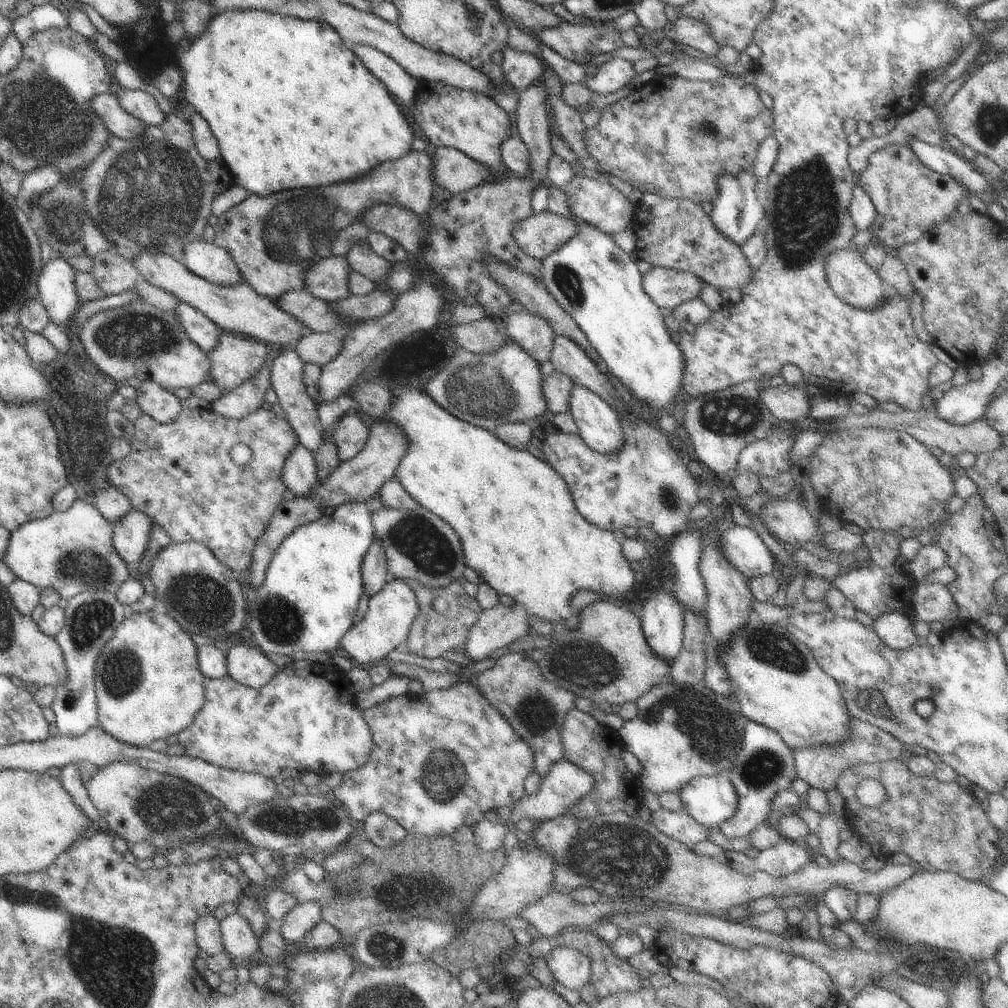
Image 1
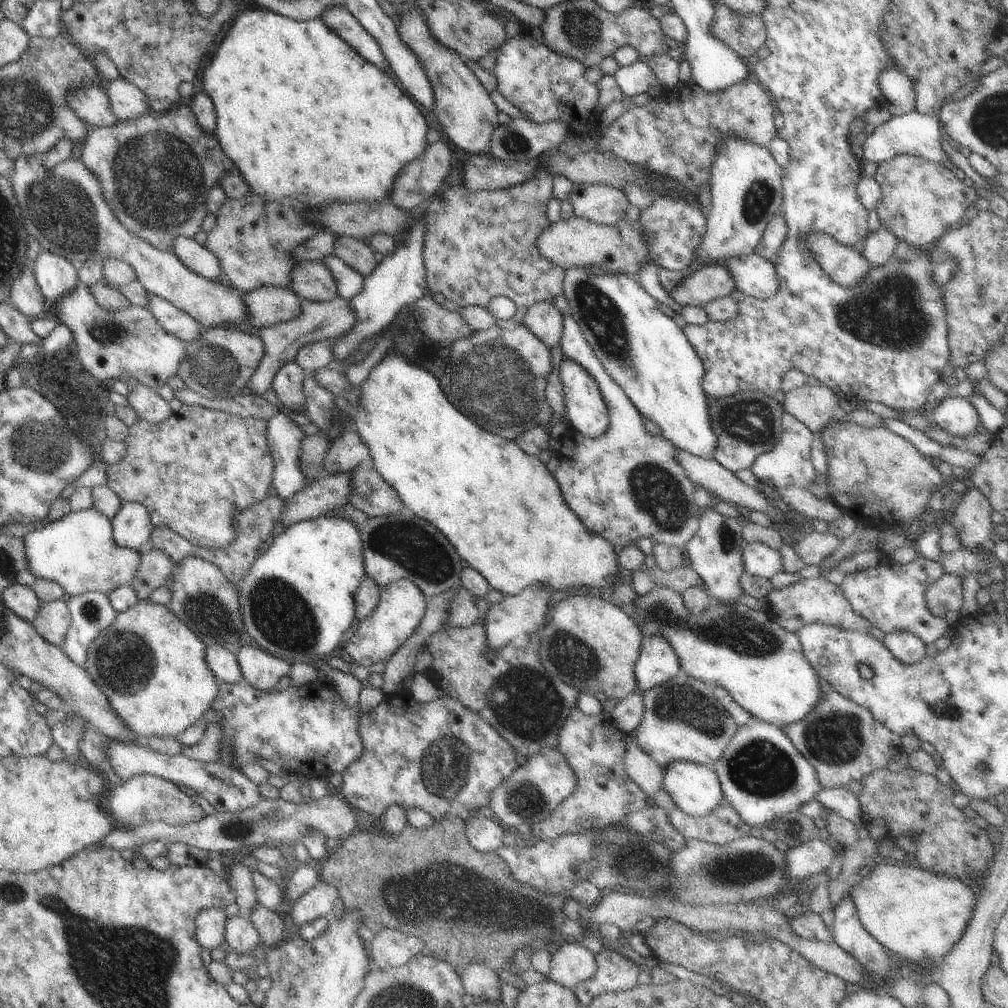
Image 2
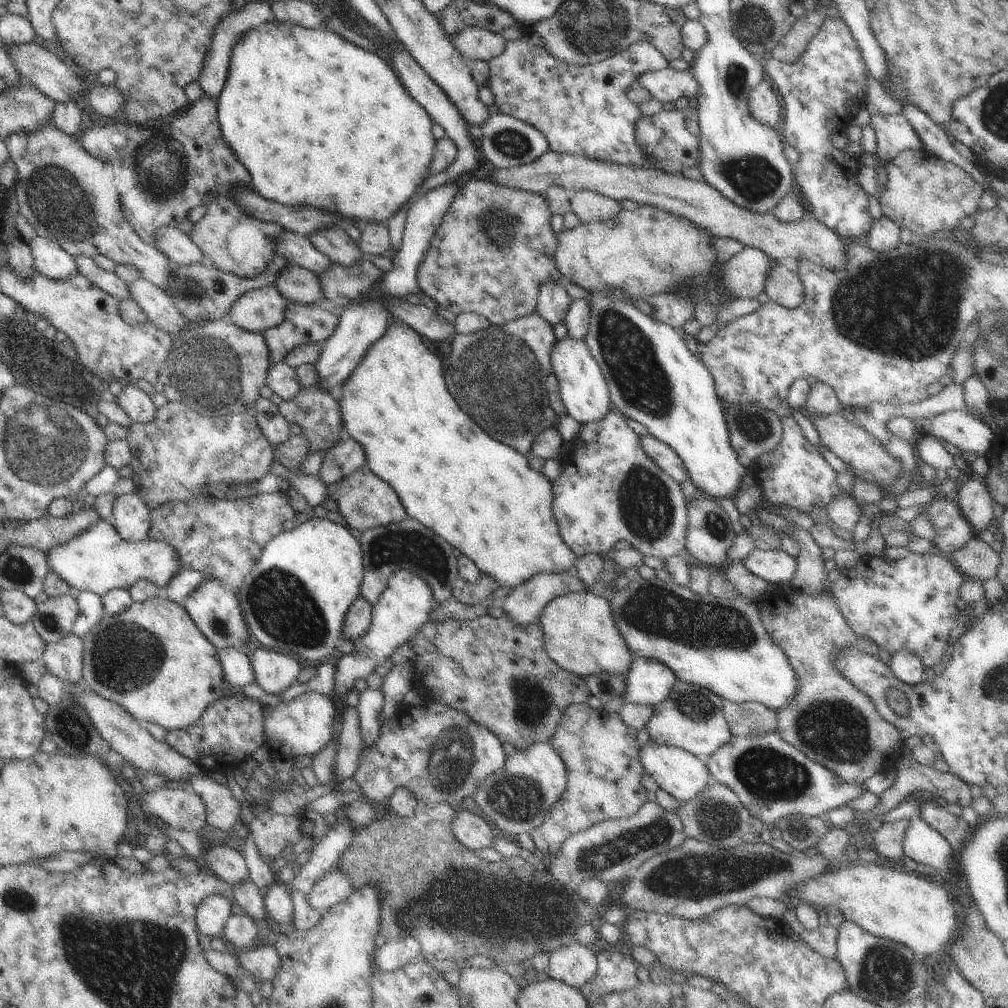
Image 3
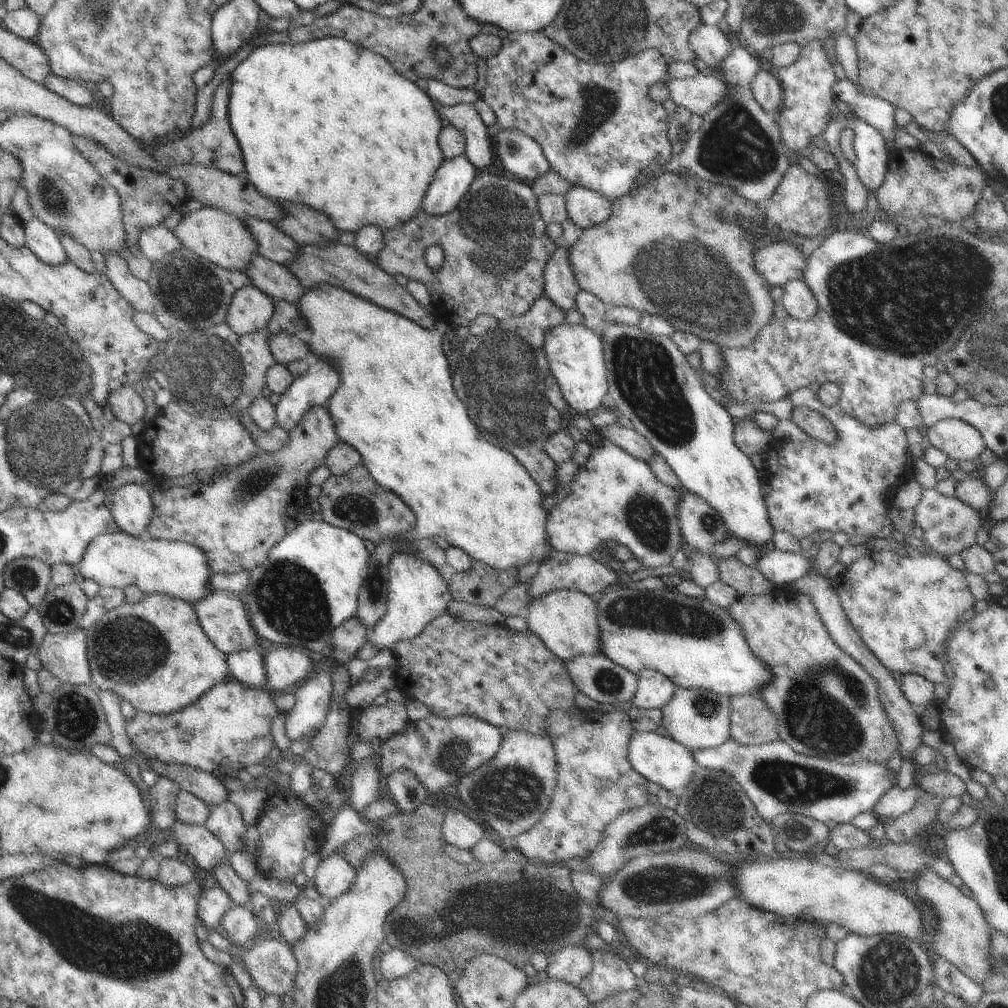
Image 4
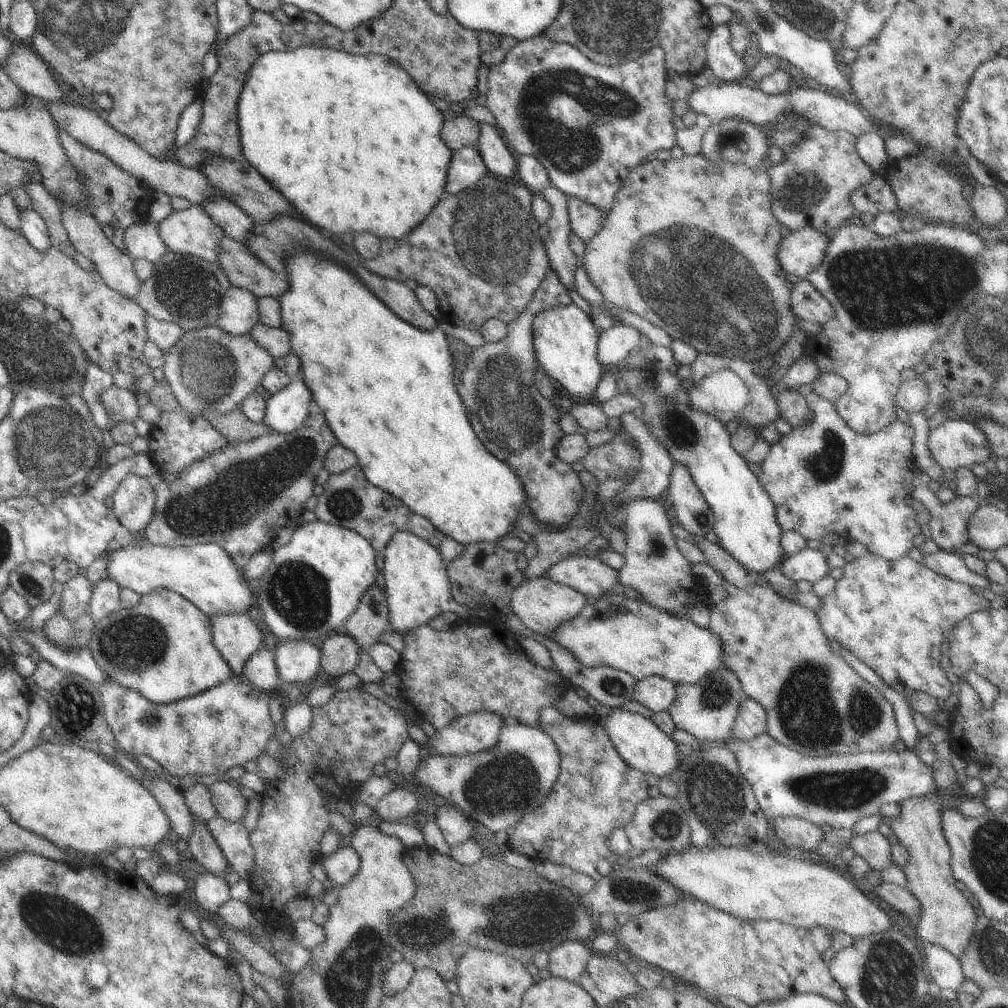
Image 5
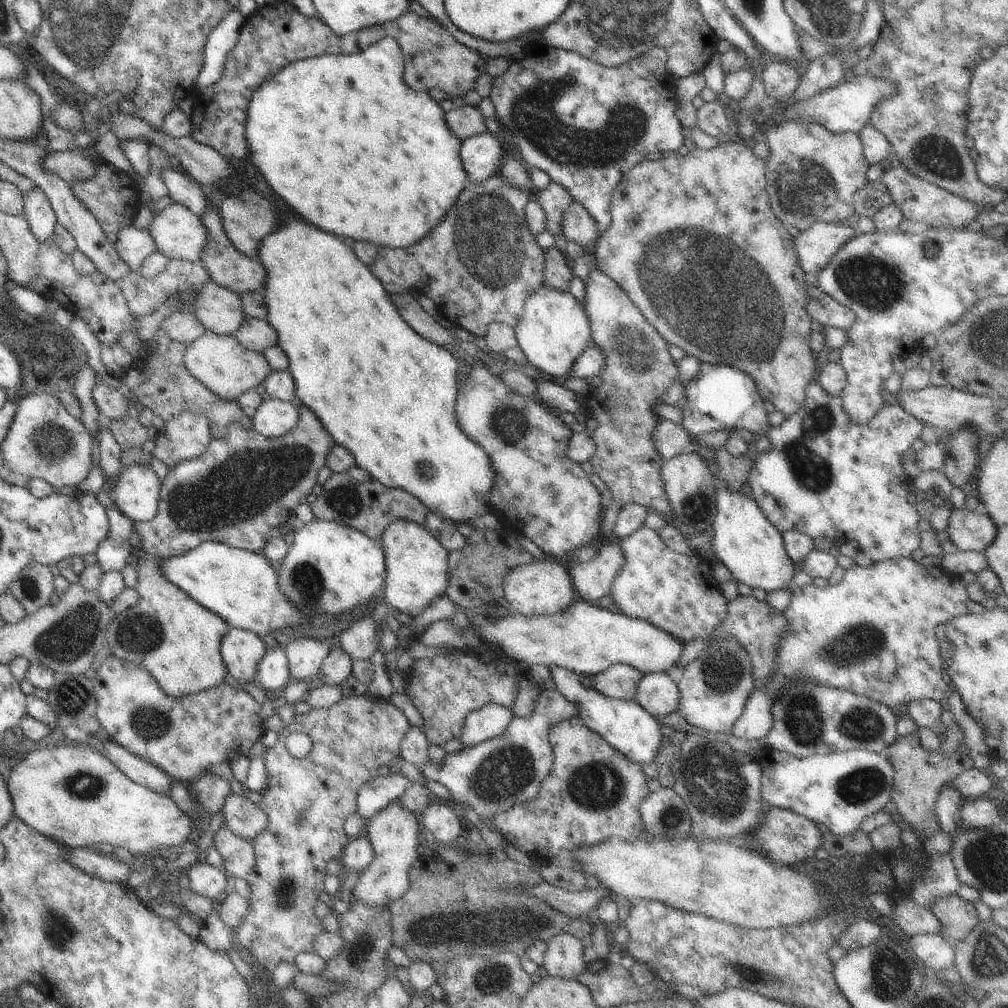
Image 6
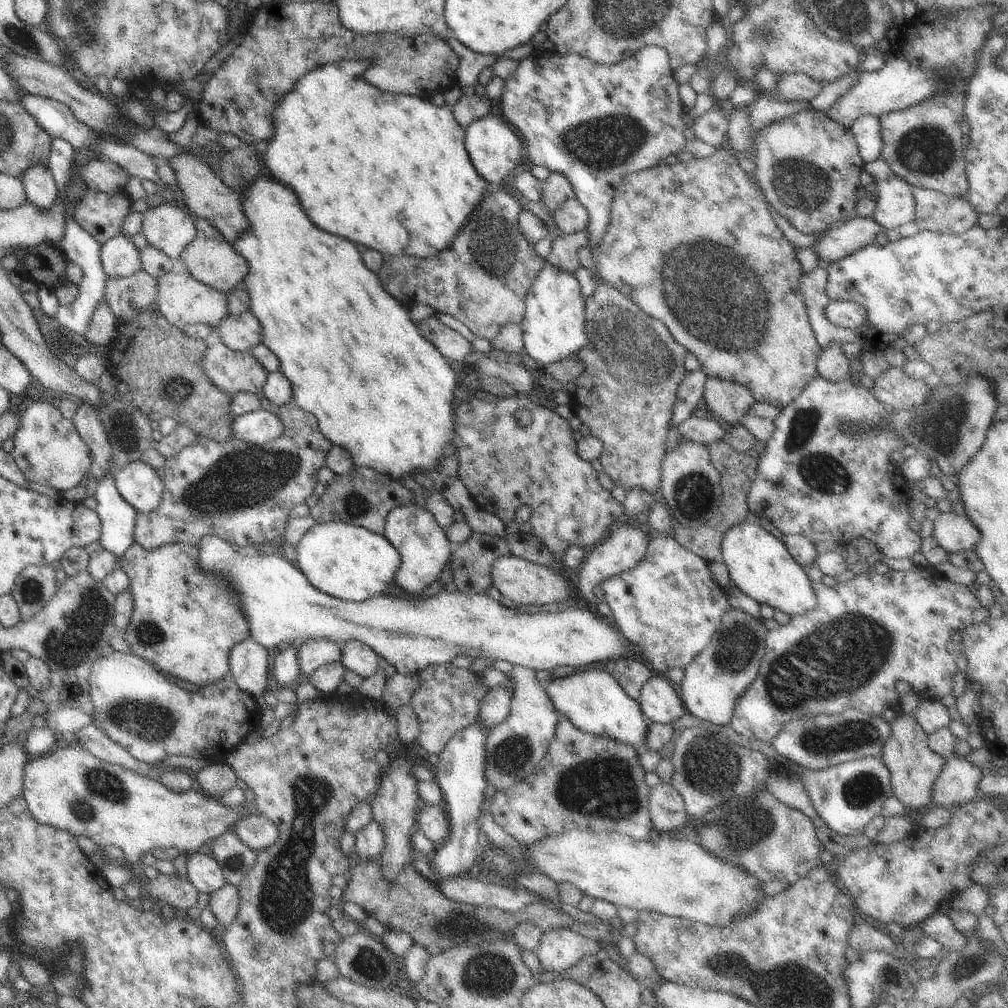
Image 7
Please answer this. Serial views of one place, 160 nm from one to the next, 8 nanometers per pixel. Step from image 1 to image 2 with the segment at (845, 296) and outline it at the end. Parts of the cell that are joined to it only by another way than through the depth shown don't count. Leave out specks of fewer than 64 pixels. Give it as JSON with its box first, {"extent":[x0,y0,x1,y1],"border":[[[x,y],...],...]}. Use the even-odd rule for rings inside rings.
{"extent":[806,232,871,288],"border":[[[812,232],[806,242],[818,265],[836,284],[844,288],[853,287],[871,267],[855,246],[842,245],[828,234]]]}

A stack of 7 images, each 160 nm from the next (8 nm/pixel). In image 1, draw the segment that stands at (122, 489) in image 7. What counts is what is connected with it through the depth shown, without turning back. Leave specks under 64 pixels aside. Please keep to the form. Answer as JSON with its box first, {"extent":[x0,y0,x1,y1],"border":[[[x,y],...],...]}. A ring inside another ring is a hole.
{"extent":[113,509,152,569],"border":[[[132,509],[122,520],[114,523],[113,546],[118,555],[129,567],[136,569],[144,558],[152,533],[152,522],[146,514]]]}

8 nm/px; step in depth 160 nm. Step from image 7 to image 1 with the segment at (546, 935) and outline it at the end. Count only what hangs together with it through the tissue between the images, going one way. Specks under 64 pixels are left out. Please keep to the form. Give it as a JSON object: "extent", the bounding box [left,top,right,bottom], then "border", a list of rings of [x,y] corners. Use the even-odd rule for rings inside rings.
{"extent":[546,948,591,992],"border":[[[554,948],[546,960],[554,979],[568,990],[578,992],[590,982],[591,962],[578,950]]]}

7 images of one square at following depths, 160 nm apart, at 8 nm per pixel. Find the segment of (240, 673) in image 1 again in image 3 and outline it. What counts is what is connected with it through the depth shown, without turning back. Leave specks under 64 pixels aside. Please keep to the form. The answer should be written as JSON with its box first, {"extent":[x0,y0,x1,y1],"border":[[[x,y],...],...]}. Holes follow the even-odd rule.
{"extent":[248,648,302,695],"border":[[[256,648],[248,654],[255,682],[266,693],[279,695],[295,685],[302,666],[299,659],[278,651]]]}

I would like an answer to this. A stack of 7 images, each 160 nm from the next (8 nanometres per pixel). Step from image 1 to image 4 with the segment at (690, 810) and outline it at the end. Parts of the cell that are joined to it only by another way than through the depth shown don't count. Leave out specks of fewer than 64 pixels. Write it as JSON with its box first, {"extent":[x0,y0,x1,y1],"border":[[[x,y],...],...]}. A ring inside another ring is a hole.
{"extent":[627,731,696,792],"border":[[[632,731],[627,757],[638,774],[664,788],[678,792],[690,782],[696,766],[695,758],[689,748],[672,737],[662,736],[655,731]]]}

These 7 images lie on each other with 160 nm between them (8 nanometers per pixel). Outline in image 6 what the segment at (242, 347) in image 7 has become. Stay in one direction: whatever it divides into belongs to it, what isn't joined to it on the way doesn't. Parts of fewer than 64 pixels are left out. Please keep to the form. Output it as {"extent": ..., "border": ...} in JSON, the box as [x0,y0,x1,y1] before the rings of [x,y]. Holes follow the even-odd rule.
{"extent":[233,316,278,353],"border":[[[248,316],[233,336],[244,348],[258,353],[264,353],[264,350],[278,344],[278,334],[266,320]]]}

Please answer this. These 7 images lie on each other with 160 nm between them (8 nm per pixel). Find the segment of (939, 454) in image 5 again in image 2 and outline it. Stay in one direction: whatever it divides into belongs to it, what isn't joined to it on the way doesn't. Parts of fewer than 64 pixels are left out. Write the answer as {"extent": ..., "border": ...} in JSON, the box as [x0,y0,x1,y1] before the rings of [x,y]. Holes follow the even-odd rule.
{"extent":[931,399,981,437],"border":[[[944,399],[934,410],[931,420],[955,437],[971,437],[981,428],[978,413],[968,399]]]}

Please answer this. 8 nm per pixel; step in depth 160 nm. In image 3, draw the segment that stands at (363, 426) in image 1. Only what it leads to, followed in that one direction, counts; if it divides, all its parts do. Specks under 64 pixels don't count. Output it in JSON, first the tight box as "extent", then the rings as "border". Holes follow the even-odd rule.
{"extent":[319,437,365,486],"border":[[[353,437],[346,438],[326,451],[319,471],[320,480],[327,486],[334,484],[359,470],[365,462],[364,448]]]}

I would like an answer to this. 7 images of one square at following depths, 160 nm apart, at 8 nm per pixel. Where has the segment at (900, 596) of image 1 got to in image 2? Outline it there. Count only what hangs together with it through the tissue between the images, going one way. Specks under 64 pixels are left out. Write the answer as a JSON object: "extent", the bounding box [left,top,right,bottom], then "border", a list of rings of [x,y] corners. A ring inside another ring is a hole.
{"extent":[839,555,951,644],"border":[[[918,555],[908,564],[900,564],[894,561],[890,556],[881,556],[880,562],[874,567],[868,567],[863,570],[856,570],[848,573],[839,585],[844,598],[850,602],[854,612],[865,618],[873,627],[881,630],[885,635],[894,631],[910,631],[917,637],[920,637],[925,644],[934,644],[945,636],[951,627],[946,621],[946,617],[939,617],[930,612],[926,602],[926,591],[932,583],[940,580],[946,574],[944,567],[938,561]]]}

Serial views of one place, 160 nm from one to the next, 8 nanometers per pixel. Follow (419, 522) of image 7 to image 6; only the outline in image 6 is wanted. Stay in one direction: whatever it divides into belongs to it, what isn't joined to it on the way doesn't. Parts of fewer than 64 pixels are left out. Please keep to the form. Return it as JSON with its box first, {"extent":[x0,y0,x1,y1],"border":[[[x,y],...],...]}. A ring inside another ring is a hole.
{"extent":[380,520,450,621],"border":[[[394,520],[382,534],[380,546],[386,558],[384,597],[402,614],[407,614],[413,621],[430,606],[434,598],[447,594],[450,553],[425,526],[418,526],[408,520]]]}

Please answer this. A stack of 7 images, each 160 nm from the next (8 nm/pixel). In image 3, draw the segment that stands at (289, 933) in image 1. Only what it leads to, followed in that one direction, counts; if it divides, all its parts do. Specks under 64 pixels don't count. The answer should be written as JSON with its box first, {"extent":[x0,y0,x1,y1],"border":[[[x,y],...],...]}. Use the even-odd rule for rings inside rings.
{"extent":[306,867,353,914],"border":[[[336,867],[314,884],[306,900],[310,908],[324,914],[352,894],[353,888],[350,878],[346,874],[342,874],[340,869]]]}

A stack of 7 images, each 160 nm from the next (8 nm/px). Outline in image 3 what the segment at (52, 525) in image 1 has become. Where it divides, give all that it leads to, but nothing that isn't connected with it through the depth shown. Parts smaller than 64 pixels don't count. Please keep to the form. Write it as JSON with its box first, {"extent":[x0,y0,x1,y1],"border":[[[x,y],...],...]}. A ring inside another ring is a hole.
{"extent":[46,520,182,598],"border":[[[98,520],[92,528],[88,528],[86,532],[82,530],[82,534],[74,536],[72,540],[68,540],[66,544],[58,544],[56,548],[52,548],[50,552],[46,552],[48,558],[48,570],[56,572],[66,584],[78,589],[79,591],[90,591],[100,598],[113,589],[129,590],[134,584],[137,584],[142,578],[150,580],[156,586],[160,586],[162,590],[170,584],[170,578],[174,578],[182,569],[180,560],[178,560],[178,552],[174,552],[174,548],[166,542],[144,541],[128,542],[122,540],[118,532],[106,520]]]}

